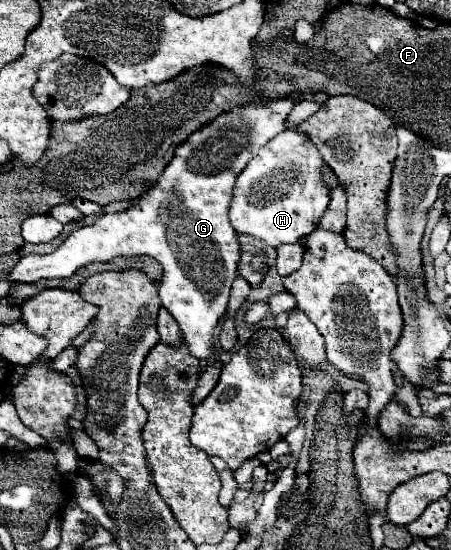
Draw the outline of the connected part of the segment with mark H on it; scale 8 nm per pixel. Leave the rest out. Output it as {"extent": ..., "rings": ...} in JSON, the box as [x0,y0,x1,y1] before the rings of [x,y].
{"extent":[229,127,331,247],"rings":[[[297,127],[273,137],[237,177],[229,209],[233,229],[259,237],[271,247],[295,243],[313,233],[331,201],[331,189],[323,179],[323,167],[325,161],[321,153]]]}

